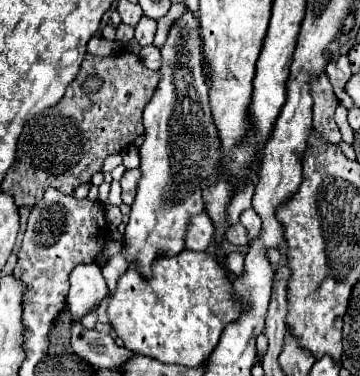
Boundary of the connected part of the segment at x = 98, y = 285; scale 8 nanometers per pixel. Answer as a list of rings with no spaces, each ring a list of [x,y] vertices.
[[[95,262],[75,266],[69,282],[71,282],[71,290],[67,296],[67,304],[75,320],[83,318],[107,294],[107,284],[101,276],[101,268]]]

